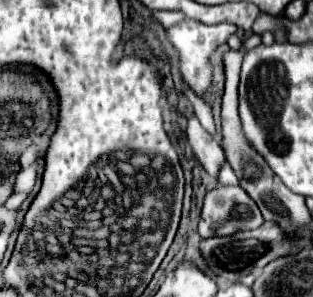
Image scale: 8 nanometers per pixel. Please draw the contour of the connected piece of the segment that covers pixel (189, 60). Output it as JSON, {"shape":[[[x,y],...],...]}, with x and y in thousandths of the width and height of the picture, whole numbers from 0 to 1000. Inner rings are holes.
{"shape":[[[588,61],[581,74],[530,94],[530,128],[550,148],[550,162],[569,175],[569,222],[575,222],[575,249],[588,263],[588,276],[620,303],[626,323],[639,323],[645,337],[671,343],[665,303],[677,290],[677,182],[690,175],[696,155],[722,148],[735,121],[748,121],[760,108],[760,94],[748,81],[728,74],[703,74],[703,81],[645,81],[620,61]]]}

